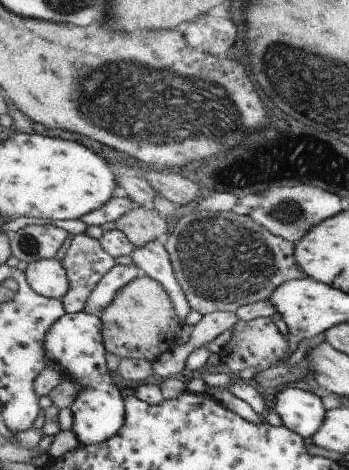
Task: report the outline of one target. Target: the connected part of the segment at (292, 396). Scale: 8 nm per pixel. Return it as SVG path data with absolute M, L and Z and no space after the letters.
M286 387L274 397L274 411L282 425L300 438L311 437L324 420L326 409L314 393Z

